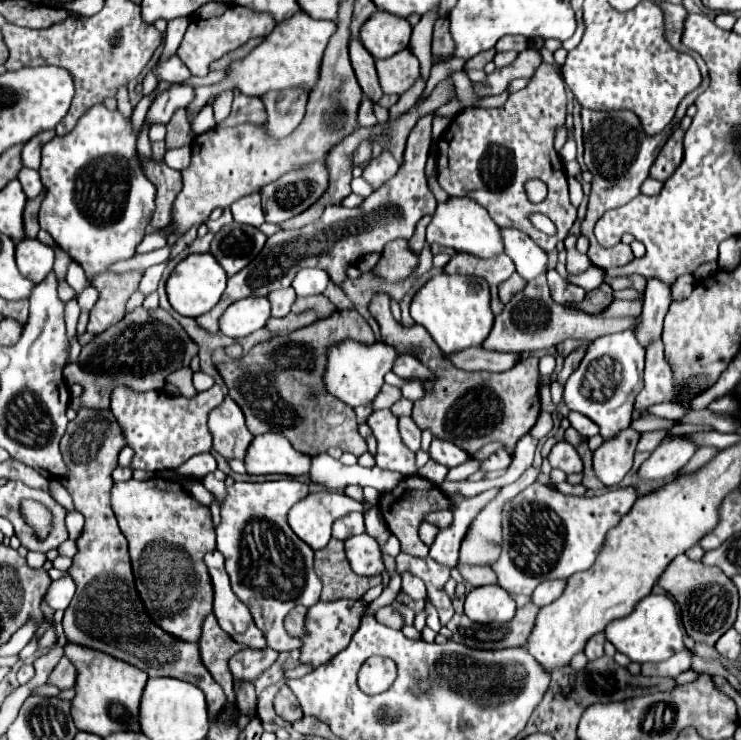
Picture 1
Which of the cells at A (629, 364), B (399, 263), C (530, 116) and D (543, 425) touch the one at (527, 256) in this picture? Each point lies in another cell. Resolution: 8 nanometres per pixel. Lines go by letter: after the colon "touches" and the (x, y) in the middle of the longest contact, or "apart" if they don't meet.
A: apart
B: apart
C: touches (526, 235)
D: apart

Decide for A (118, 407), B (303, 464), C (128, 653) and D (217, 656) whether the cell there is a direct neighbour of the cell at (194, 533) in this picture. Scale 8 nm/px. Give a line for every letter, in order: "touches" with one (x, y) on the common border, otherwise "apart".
A: touches (123, 481)
B: apart
C: touches (134, 576)
D: touches (202, 626)

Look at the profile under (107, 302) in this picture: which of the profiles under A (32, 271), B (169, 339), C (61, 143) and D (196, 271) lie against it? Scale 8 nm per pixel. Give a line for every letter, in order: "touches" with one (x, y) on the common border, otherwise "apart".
A: apart
B: touches (110, 326)
C: touches (98, 274)
D: apart

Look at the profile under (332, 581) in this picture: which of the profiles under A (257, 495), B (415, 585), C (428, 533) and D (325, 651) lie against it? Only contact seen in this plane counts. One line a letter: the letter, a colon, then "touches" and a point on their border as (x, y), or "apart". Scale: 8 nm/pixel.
A: touches (317, 576)
B: apart
C: apart
D: touches (340, 598)

